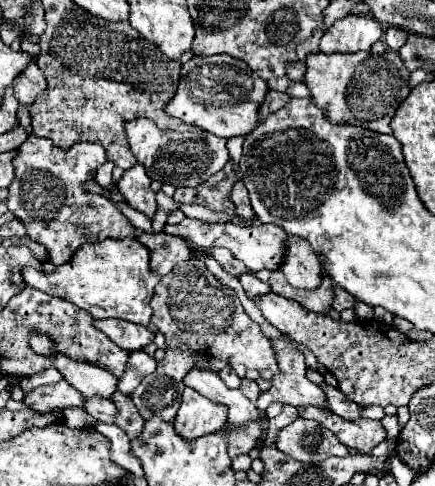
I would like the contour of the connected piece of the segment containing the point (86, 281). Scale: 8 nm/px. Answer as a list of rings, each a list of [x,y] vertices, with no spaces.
[[[103,240],[101,244],[83,244],[69,264],[57,266],[51,274],[37,272],[35,268],[23,268],[21,274],[27,286],[73,302],[89,312],[93,320],[123,318],[127,322],[149,326],[149,300],[161,280],[161,276],[151,272],[149,260],[149,248],[145,248],[139,240]]]

